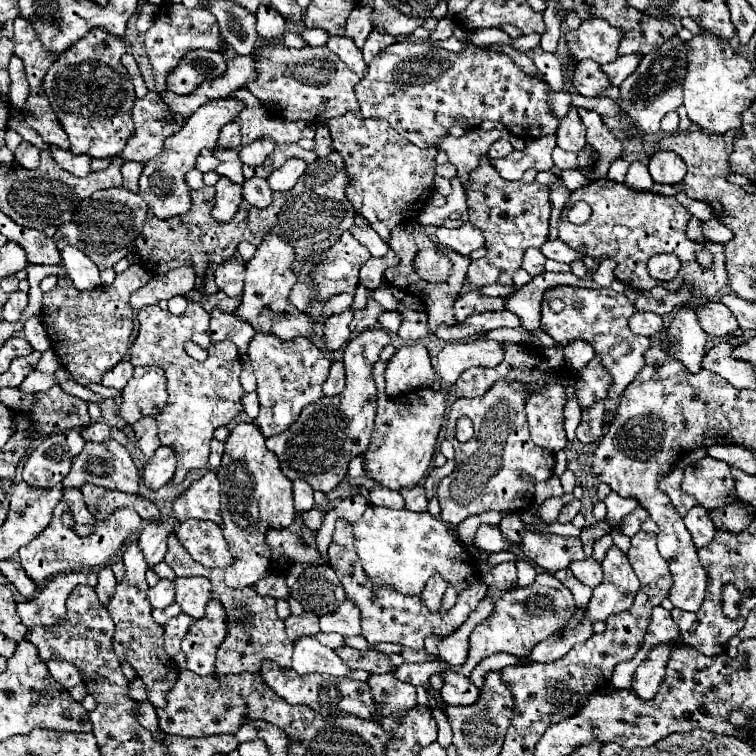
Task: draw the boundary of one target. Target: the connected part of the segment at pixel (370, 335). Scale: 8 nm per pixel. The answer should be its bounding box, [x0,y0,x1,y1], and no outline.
[266,328,390,492]

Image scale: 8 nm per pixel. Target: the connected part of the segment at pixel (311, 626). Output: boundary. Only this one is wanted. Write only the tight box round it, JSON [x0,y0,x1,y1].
[286,612,320,640]

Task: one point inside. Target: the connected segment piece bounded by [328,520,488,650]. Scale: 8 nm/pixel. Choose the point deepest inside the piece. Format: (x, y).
(387, 616)

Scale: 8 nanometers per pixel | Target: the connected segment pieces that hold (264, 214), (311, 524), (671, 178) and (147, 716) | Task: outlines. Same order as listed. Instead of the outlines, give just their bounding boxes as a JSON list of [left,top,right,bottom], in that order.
[[136,152,354,294],[302,506,326,532],[648,150,686,184],[136,700,160,734]]

